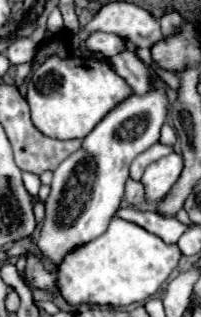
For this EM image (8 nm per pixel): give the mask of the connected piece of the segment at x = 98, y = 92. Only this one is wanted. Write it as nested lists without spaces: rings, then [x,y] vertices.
[[[49,57],[31,73],[27,83],[27,103],[33,125],[53,139],[83,139],[117,103],[131,95],[131,87],[99,59]]]

